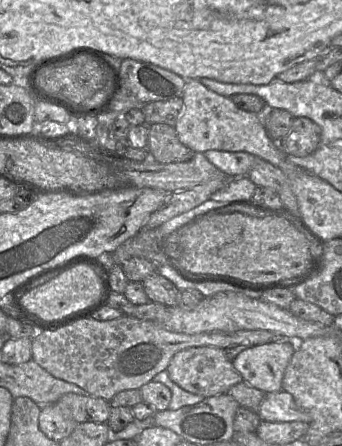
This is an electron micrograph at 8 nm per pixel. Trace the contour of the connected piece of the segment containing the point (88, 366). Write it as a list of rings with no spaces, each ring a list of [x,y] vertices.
[[[124,315],[108,321],[82,319],[55,331],[36,332],[32,338],[32,360],[55,378],[73,383],[84,389],[90,396],[110,402],[117,393],[140,389],[150,382],[155,375],[167,369],[171,358],[180,350],[199,346],[214,346],[222,349],[237,345],[253,346],[279,342],[282,338],[279,334],[262,329],[198,334],[172,332],[156,322]]]

